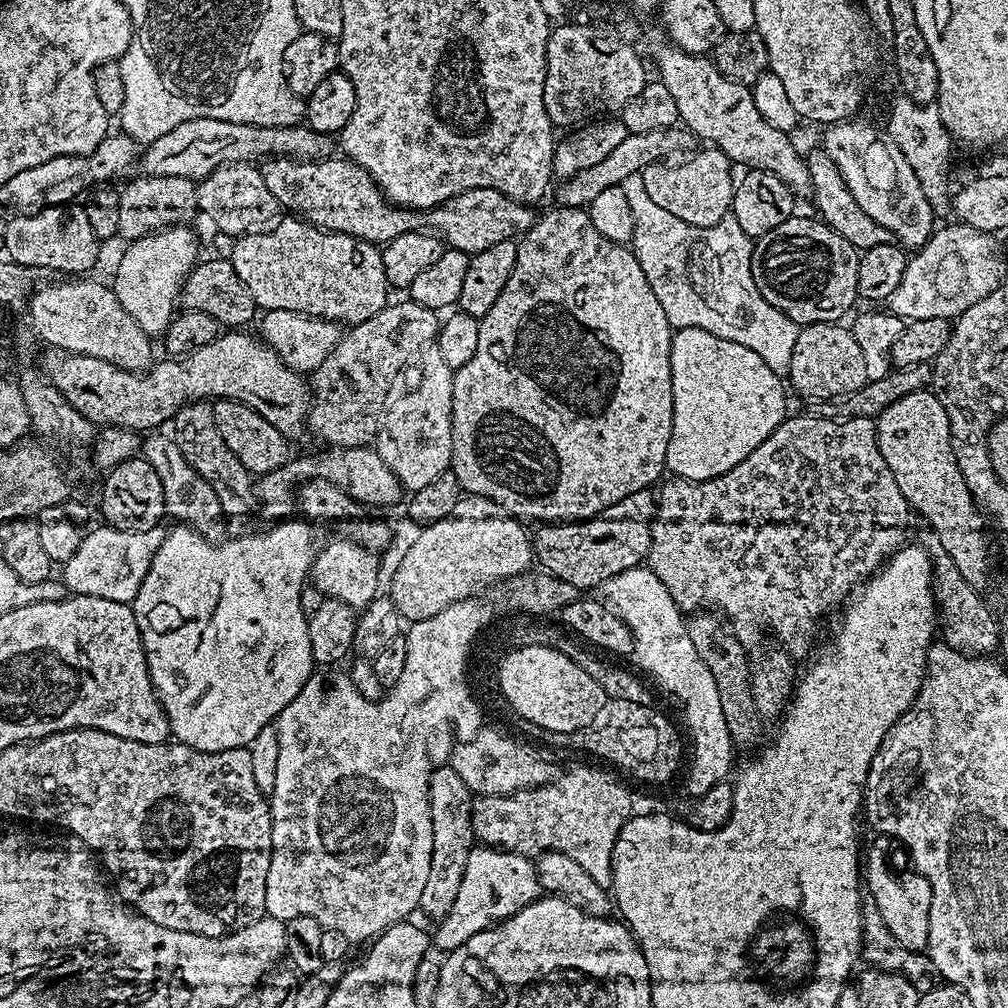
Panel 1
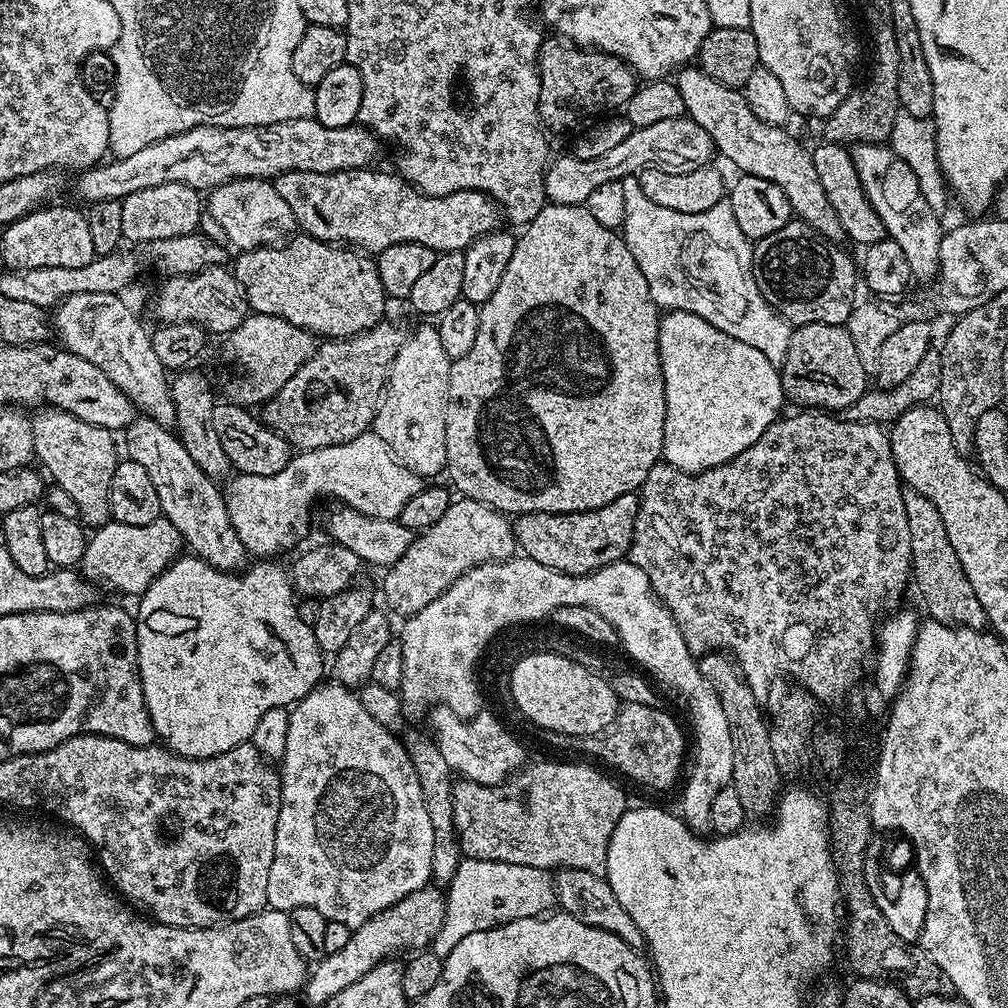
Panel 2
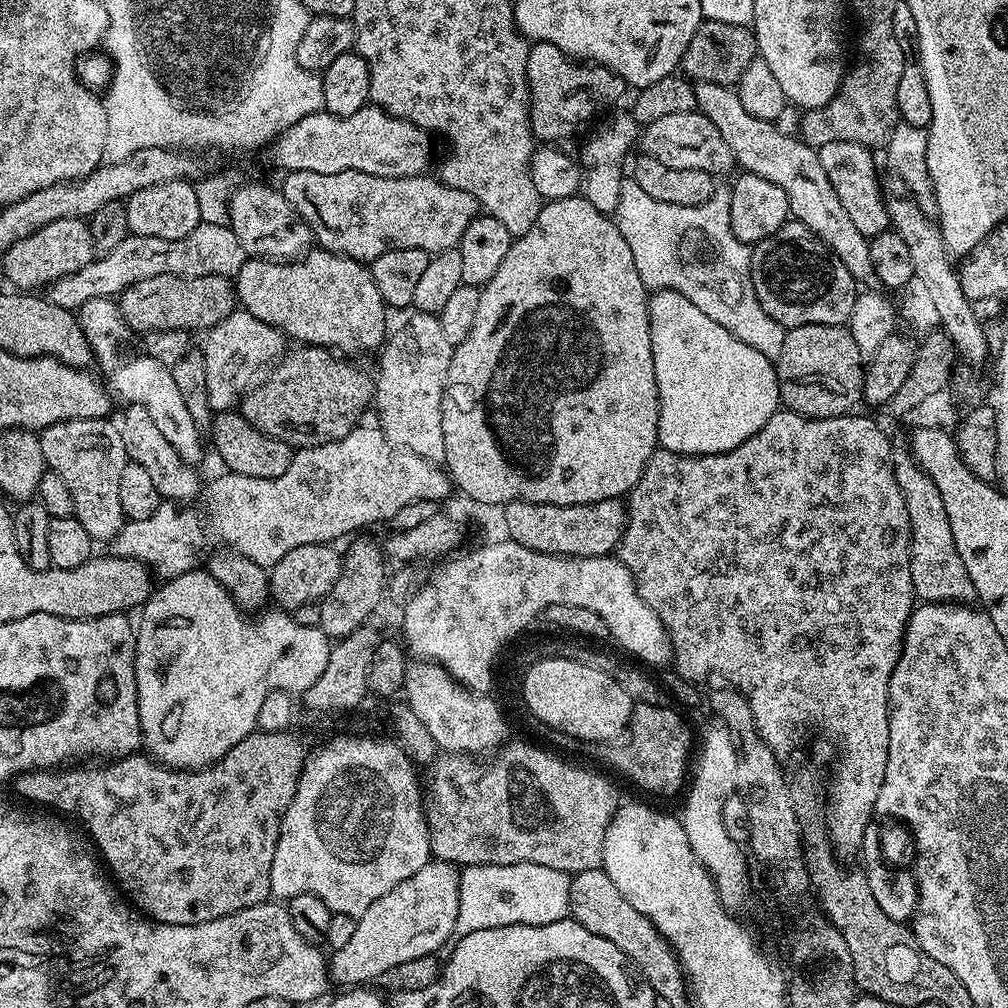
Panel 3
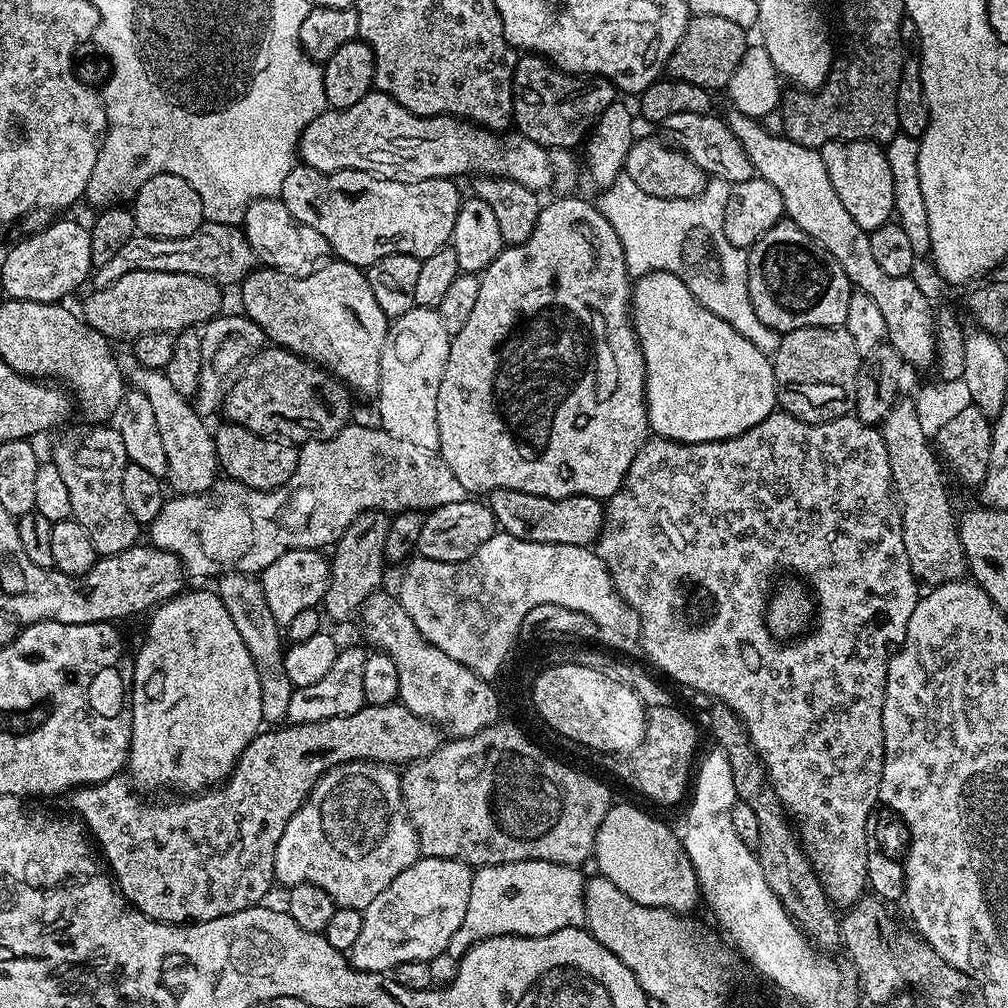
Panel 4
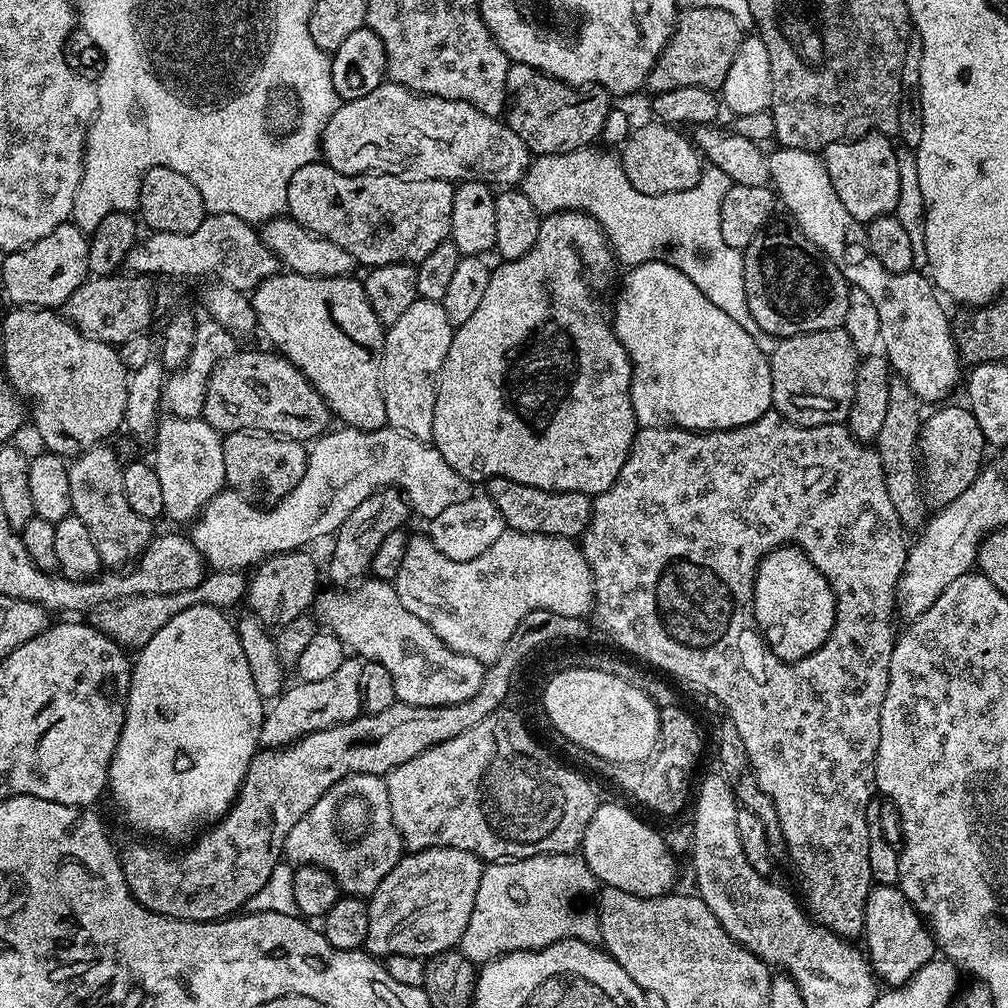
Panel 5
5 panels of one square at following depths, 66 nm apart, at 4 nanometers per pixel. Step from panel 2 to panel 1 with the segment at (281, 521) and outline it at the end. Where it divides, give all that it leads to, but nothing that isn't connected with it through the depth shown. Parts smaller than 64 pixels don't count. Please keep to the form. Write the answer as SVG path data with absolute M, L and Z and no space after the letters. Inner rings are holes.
M375 447L366 448L332 448L324 450L320 457L304 456L301 460L289 459L284 467L265 472L258 480L258 504L269 516L269 521L280 522L291 517L294 512L294 485L308 481L312 477L329 479L334 485L351 497L353 501L361 500L364 504L396 504L402 495L402 489L394 470L386 466Z

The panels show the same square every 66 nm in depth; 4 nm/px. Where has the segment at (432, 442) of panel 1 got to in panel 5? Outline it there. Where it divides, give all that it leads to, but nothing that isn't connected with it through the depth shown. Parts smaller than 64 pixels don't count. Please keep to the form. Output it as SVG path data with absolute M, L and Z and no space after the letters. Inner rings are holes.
M417 299L398 322L387 325L380 367L382 398L386 402L387 427L396 428L416 440L431 441L434 430L434 402L440 371L450 350L454 325L446 318L439 300Z

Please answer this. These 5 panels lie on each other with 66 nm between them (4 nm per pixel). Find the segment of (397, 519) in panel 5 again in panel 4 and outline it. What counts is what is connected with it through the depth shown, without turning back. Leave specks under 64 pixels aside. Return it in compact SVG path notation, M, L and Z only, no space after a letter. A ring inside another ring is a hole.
M363 512L354 522L350 522L348 529L343 532L334 545L330 563L332 578L322 601L322 612L332 620L348 620L357 615L369 598L381 591L384 580L384 547L386 534L390 530L390 516L387 512Z

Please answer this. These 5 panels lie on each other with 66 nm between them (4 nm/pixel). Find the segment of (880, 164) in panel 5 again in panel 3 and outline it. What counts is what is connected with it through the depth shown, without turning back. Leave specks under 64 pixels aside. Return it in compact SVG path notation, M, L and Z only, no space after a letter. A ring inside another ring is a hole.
M826 142L826 146L822 146L818 151L822 167L830 178L830 186L834 186L834 194L838 194L838 199L842 202L847 216L854 222L854 227L869 238L889 231L886 196L880 193L876 160L872 157L875 156L873 149L858 142Z

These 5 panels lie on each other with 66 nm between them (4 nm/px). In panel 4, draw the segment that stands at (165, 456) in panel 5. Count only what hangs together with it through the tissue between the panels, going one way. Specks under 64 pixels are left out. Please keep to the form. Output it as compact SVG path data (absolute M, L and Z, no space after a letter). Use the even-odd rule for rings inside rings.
M131 354L121 355L118 361L127 383L133 389L144 392L146 398L150 398L150 406L154 406L154 418L158 422L158 434L162 434L162 446L166 449L166 462L168 463L166 480L170 488L170 483L172 483L173 489L171 488L171 491L176 494L199 494L211 488L218 479L216 441L214 439L213 429L211 427L208 429L204 425L207 424L205 417L196 411L187 397L178 394L178 390L174 390L170 378L166 378L166 374L161 369L139 367L136 363L136 357Z

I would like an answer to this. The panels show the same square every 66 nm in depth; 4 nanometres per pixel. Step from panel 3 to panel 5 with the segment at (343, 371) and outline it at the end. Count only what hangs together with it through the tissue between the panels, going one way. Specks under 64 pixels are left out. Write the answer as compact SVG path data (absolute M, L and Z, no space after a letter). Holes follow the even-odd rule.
M237 351L214 366L204 395L202 417L221 434L259 432L311 442L329 431L328 404L288 359L275 351Z

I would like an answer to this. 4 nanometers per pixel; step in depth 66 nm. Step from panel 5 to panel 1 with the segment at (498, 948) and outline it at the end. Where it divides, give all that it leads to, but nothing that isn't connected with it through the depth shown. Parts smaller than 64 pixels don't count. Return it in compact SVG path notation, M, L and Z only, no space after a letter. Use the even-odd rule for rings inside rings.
M473 847L470 858L466 858L466 874L462 874L462 886L454 898L454 906L450 908L450 914L435 925L435 947L437 944L444 954L452 952L474 934L518 914L518 910L530 906L541 895L540 875L529 857L505 852L502 848Z

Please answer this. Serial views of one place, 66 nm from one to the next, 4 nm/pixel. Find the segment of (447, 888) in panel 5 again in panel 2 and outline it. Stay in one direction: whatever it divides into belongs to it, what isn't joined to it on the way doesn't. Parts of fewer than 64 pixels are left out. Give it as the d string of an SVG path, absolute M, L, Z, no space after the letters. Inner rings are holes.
M425 886L402 898L402 902L371 916L361 928L353 931L350 942L346 942L342 950L329 952L309 971L302 996L316 1006L323 1006L327 1000L334 998L334 994L346 990L346 986L354 986L354 982L358 982L358 978L362 978L374 966L395 957L392 956L395 952L427 949L444 921L445 899L445 893L439 887Z

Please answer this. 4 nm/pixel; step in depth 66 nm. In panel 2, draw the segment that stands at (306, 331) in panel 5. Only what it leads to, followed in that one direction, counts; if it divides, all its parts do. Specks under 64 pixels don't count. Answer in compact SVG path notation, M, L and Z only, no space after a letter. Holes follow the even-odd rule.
M296 234L271 248L252 248L249 252L240 252L237 257L234 265L236 281L242 286L252 312L286 318L294 326L307 328L320 338L357 336L385 319L382 278L375 259L363 251L327 244L307 234Z

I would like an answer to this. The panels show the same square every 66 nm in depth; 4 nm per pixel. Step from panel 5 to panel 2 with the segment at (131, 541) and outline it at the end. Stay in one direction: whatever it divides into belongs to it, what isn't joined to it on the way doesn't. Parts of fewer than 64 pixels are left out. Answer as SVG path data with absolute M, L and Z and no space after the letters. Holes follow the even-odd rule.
M44 406L39 409L31 417L32 422L32 433L34 434L34 450L36 451L36 460L38 461L39 467L43 469L45 473L46 471L52 475L51 483L55 485L57 488L61 488L62 490L66 490L66 494L70 494L74 497L74 502L78 506L78 510L80 511L79 519L83 521L85 525L88 526L99 526L102 524L109 523L112 520L112 506L110 504L110 486L112 479L114 478L114 470L116 469L118 463L118 455L116 456L116 444L118 448L118 440L114 437L113 429L111 428L103 428L102 426L94 426L90 422L82 422L82 418L74 418L74 414L70 414L69 412L63 412L60 408L53 408L51 406Z

